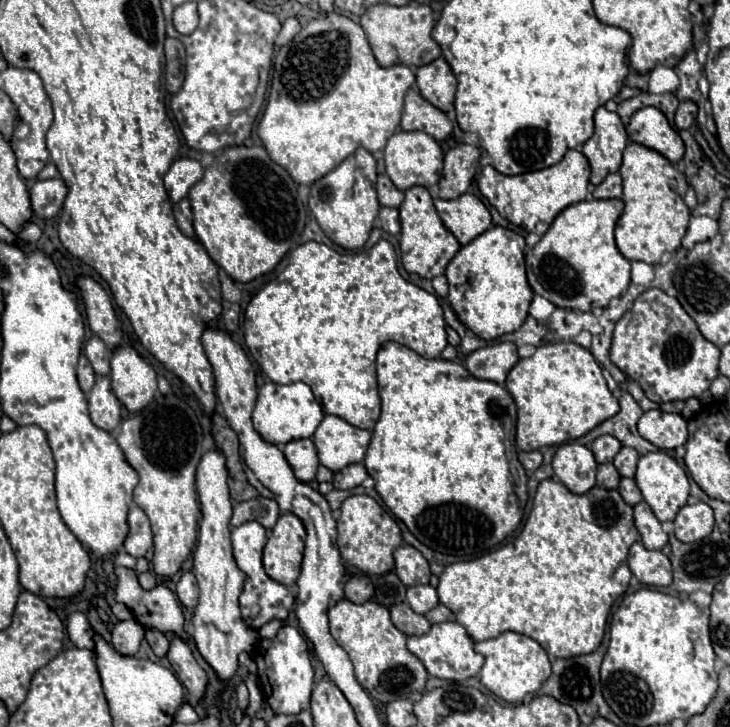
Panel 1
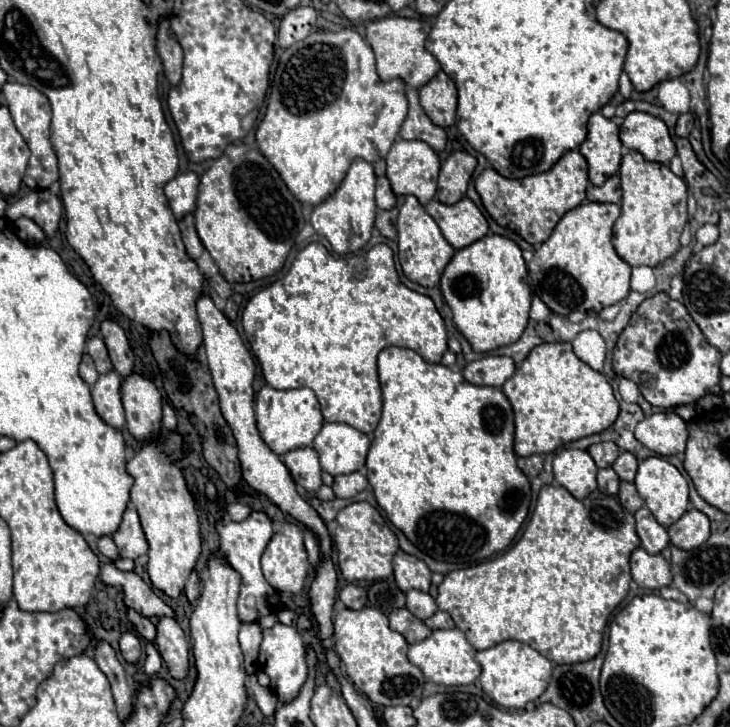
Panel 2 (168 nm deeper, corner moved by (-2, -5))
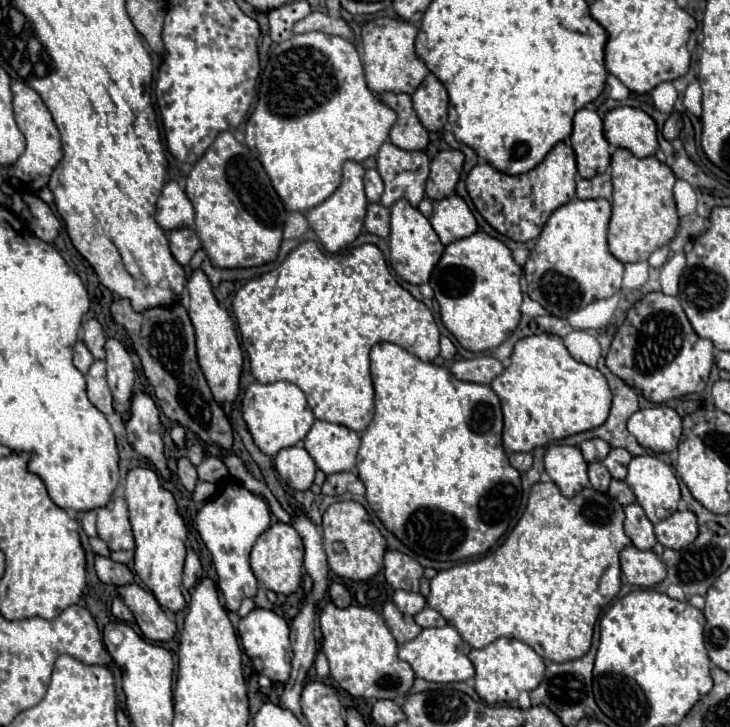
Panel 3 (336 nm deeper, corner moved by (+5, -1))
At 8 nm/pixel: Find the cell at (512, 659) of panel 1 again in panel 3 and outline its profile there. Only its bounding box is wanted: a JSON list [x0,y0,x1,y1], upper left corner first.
[470,639,544,703]

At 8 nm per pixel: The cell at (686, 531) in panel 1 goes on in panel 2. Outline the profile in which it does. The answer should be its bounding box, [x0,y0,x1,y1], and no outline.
[667,509,709,549]

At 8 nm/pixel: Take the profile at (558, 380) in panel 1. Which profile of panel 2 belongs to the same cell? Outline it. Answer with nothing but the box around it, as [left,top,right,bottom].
[503,343,619,457]

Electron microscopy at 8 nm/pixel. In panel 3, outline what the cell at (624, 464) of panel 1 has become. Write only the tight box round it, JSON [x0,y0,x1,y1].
[602,449,632,479]

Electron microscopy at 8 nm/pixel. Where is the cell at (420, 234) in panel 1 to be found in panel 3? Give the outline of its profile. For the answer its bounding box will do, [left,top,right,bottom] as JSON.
[390,199,444,285]

